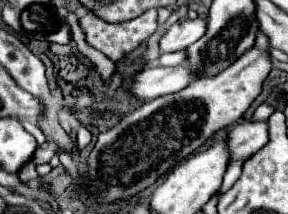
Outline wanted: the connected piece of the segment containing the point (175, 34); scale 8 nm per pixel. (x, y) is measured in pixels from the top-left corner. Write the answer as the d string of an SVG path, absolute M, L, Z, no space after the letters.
M184 20L176 22L166 30L166 34L160 38L160 50L162 52L178 52L186 50L190 44L194 44L202 34L206 32L206 20Z

